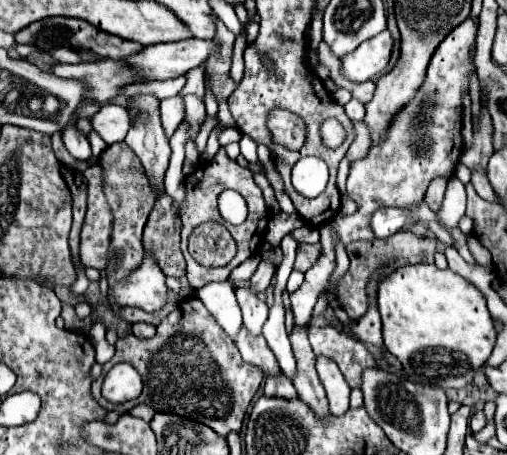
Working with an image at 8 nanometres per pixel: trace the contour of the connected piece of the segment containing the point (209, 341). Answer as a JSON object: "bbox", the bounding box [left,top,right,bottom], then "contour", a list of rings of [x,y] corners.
{"bbox":[91,295,263,435],"contour":[[[195,295],[183,299],[177,309],[159,323],[157,333],[151,339],[127,335],[115,343],[115,355],[103,365],[101,377],[93,381],[91,395],[107,411],[125,413],[127,405],[111,405],[101,397],[103,375],[107,373],[107,367],[113,367],[119,361],[131,363],[143,379],[143,393],[137,403],[147,403],[163,413],[195,419],[219,435],[241,429],[247,405],[263,381],[263,371],[241,359],[235,343]]]}

